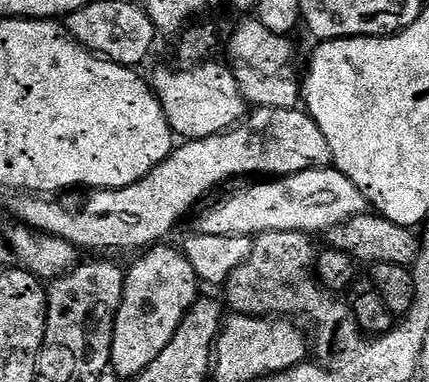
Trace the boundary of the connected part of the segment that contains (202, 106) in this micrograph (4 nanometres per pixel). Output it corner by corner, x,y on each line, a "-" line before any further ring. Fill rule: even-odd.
201,62
196,66
157,68
151,76
151,87
163,106
169,128
182,141
211,138
234,128
247,115
247,105
239,90
236,71
225,64

